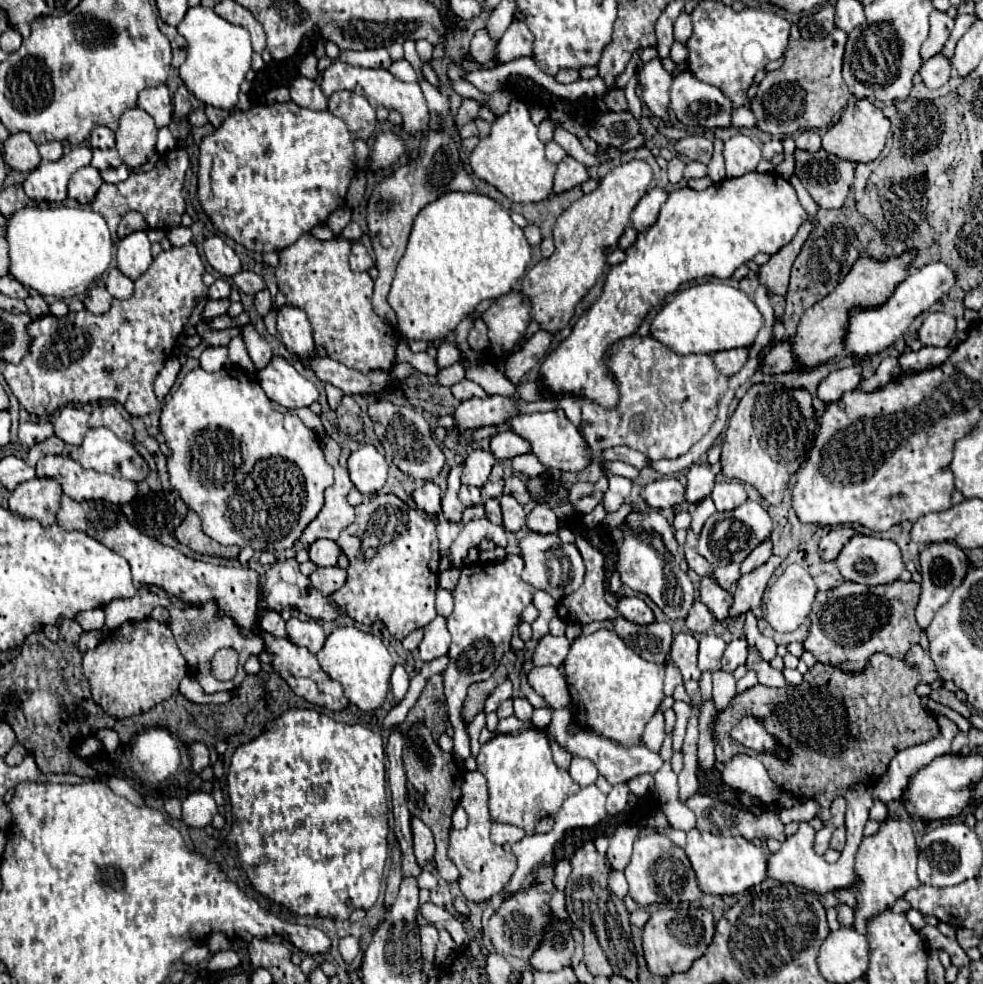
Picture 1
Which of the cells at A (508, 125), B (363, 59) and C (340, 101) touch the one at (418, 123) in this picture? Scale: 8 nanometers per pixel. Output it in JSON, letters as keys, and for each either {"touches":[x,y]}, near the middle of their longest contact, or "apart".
{"A":"apart","B":{"touches":[360,65]},"C":{"touches":[355,93]}}

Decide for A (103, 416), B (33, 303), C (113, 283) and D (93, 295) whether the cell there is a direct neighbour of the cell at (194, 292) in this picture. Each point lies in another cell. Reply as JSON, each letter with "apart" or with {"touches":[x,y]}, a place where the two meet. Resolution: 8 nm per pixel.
{"A":{"touches":[103,401]},"B":{"touches":[41,316]},"C":{"touches":[128,297]},"D":{"touches":[99,315]}}

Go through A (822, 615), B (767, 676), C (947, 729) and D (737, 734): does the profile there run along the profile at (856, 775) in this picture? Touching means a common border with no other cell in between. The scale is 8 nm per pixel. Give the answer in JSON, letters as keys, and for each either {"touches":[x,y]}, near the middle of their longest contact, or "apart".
{"A":{"touches":[881,653]},"B":{"touches":[771,686]},"C":{"touches":[930,739]},"D":{"touches":[768,732]}}

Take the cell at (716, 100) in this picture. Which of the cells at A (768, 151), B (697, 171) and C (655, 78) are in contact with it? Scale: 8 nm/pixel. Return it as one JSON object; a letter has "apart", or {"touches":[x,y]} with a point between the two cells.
{"A":"apart","B":"apart","C":{"touches":[668,95]}}

